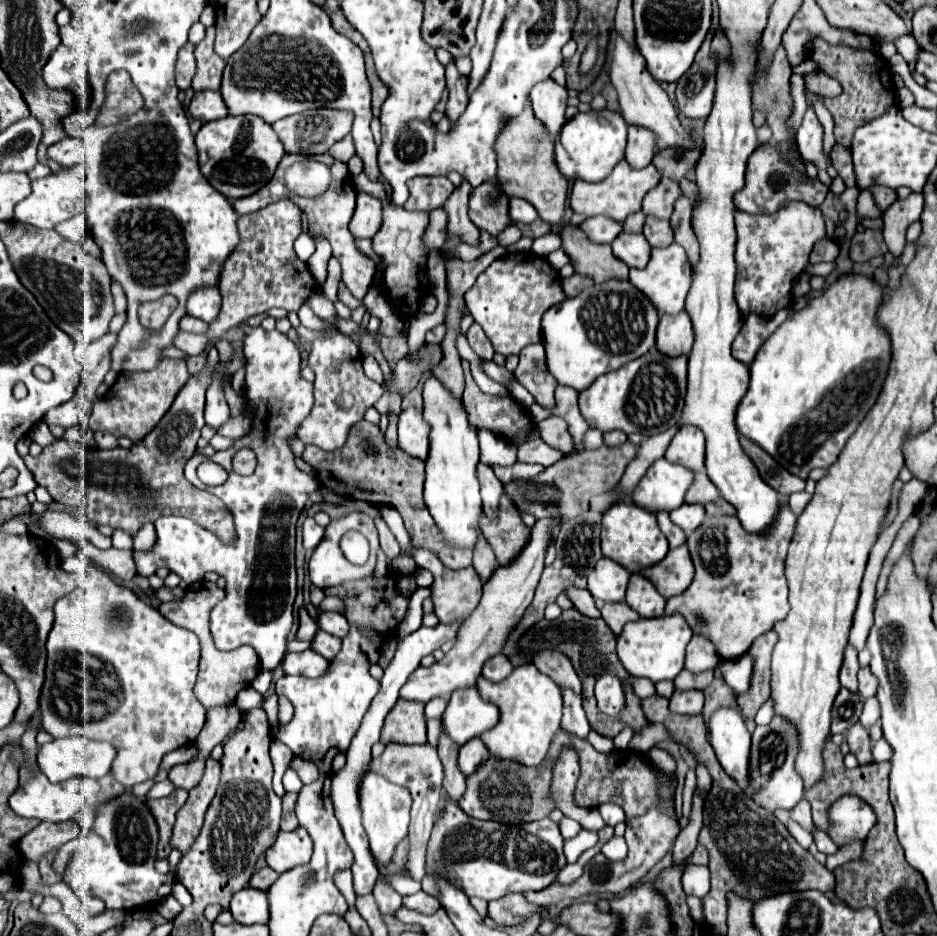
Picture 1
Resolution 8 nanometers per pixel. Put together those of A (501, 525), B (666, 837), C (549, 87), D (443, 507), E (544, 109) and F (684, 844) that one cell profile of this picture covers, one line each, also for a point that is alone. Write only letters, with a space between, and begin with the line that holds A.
A
B
C E
D
F

